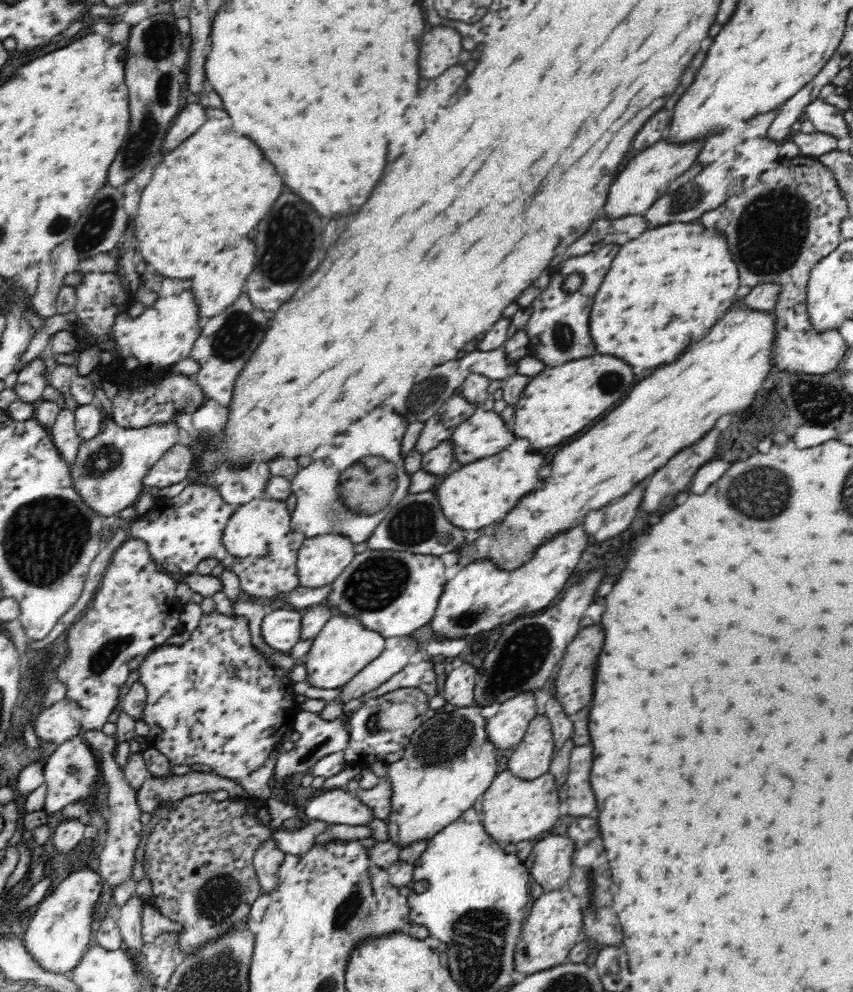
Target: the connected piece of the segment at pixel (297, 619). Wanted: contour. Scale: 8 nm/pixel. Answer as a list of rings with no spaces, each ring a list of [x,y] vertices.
[[[276,609],[264,616],[261,634],[270,647],[286,652],[300,642],[301,628],[302,614],[297,609]]]

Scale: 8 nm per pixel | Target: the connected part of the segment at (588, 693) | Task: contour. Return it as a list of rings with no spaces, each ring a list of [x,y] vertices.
[[[592,622],[585,623],[578,634],[572,638],[572,642],[566,646],[566,656],[562,657],[553,689],[554,695],[558,697],[565,714],[569,717],[591,706],[596,682],[596,664],[602,648],[604,648],[604,628],[600,624],[592,625]]]

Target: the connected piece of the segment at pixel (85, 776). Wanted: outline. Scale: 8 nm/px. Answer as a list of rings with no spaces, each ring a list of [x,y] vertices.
[[[79,734],[72,740],[68,740],[60,746],[56,746],[52,755],[44,764],[45,782],[48,786],[48,793],[45,797],[44,812],[51,814],[62,810],[68,803],[76,800],[87,800],[92,792],[96,792],[95,785],[100,782],[100,768],[98,758],[93,750],[83,741]]]

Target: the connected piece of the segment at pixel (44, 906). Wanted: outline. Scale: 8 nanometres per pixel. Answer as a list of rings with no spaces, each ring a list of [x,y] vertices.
[[[88,866],[80,868],[52,888],[48,896],[30,911],[23,943],[31,958],[44,970],[66,975],[74,966],[78,966],[90,944],[90,922],[103,882],[98,871]]]

